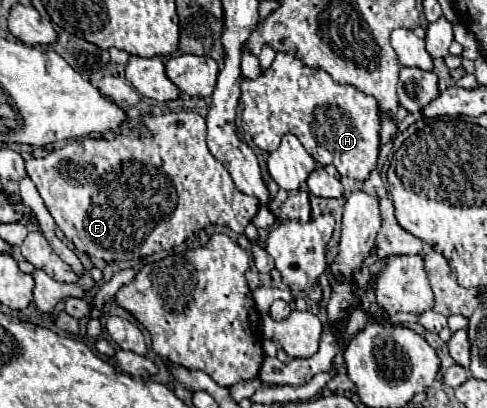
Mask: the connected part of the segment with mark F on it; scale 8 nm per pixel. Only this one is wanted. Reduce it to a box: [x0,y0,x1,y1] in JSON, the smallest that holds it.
[27,111,261,261]

